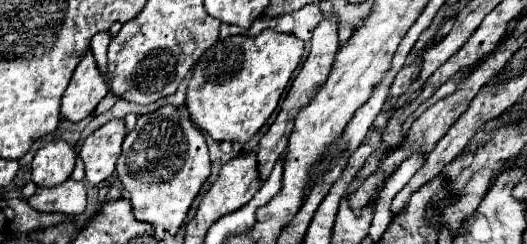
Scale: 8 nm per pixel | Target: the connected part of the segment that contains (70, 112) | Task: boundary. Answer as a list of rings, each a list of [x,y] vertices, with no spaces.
[[[91,52],[83,56],[79,66],[73,72],[73,78],[61,98],[61,118],[69,122],[81,122],[93,110],[97,104],[109,94],[109,86],[103,80],[95,58]]]

